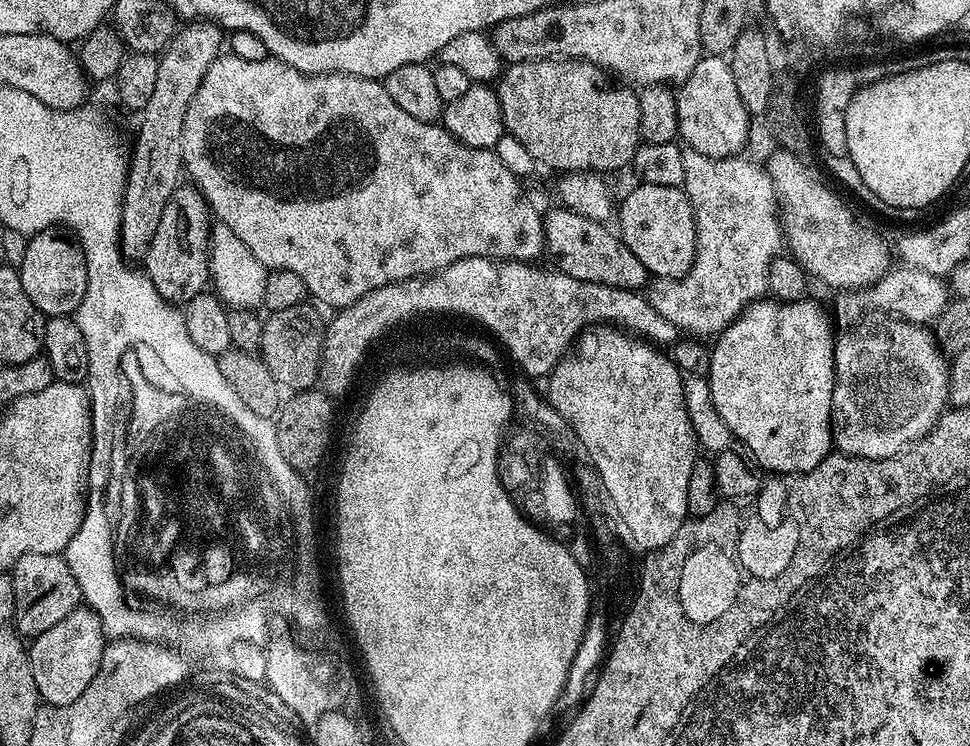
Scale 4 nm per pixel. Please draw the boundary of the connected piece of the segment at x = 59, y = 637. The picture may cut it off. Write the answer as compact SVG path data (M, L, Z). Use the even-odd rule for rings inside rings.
M87 606L75 608L58 626L50 626L41 636L31 641L28 661L34 674L36 689L45 705L61 708L86 690L88 683L98 674L102 651L102 629L100 619Z

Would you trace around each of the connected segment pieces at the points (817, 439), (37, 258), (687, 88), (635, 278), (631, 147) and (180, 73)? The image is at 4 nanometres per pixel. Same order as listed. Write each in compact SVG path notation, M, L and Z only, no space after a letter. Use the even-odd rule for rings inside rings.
M761 298L755 304L751 304L750 307L744 309L744 313L728 329L715 337L714 343L711 345L712 357L710 358L708 385L710 386L710 394L714 398L714 406L718 406L718 414L722 414L722 422L726 422L726 426L732 432L733 437L739 443L740 440L744 443L745 449L743 448L743 451L765 473L767 473L766 471L768 471L768 474L799 474L801 472L809 472L810 470L814 470L814 466L821 464L833 451L832 391L834 390L834 382L836 381L837 337L835 335L832 336L832 328L834 329L834 324L830 319L829 313L827 316L811 298L795 300L793 302L781 302L775 298Z
M59 227L37 231L26 246L26 258L18 265L22 290L45 317L72 316L86 294L86 258L79 243Z
M701 55L690 78L679 85L676 105L679 139L691 151L706 154L706 158L730 158L745 151L743 148L748 144L750 117L746 106L742 106L742 98L738 98L732 65L725 57Z
M556 206L552 213L544 216L544 246L547 255L552 255L556 263L553 265L570 278L631 292L643 289L649 283L646 266L630 254L630 246L626 246L613 229L611 232L601 221L591 220L563 206Z
M561 58L559 60L523 60L517 64L508 64L503 69L502 75L499 77L498 83L495 85L498 94L498 102L502 106L502 116L505 131L526 148L527 151L535 158L541 167L548 167L558 170L557 173L567 174L570 172L594 172L597 174L609 174L622 169L624 166L629 167L632 163L633 154L636 152L640 144L640 128L641 128L641 110L640 97L631 87L625 86L620 82L612 82L616 84L608 84L609 77L605 75L601 69L595 64L590 64L586 60L569 60Z
M188 22L172 37L167 48L159 53L156 62L158 66L156 85L154 85L150 102L146 102L146 106L138 113L140 125L136 128L136 146L132 150L132 160L130 156L130 167L126 172L124 201L120 211L120 253L129 262L143 261L144 255L150 250L150 242L154 242L154 234L158 231L162 210L181 183L180 172L182 176L184 155L180 139L186 122L186 110L190 106L190 98L198 94L198 86L202 86L202 78L206 70L210 70L217 56L221 55L220 35L222 35L221 29L211 22Z

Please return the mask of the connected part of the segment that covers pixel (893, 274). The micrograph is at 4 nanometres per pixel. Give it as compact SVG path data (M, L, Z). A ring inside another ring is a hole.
M896 266L889 270L871 288L865 288L855 294L845 296L848 297L845 300L838 301L836 304L834 320L837 325L852 323L852 325L855 325L857 323L855 320L860 316L860 304L865 304L866 307L873 308L876 312L884 312L880 314L887 314L889 317L901 320L909 320L911 324L928 326L937 321L949 305L950 288L941 277L926 274L926 270Z

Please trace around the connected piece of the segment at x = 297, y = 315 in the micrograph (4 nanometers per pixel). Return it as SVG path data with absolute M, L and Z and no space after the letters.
M307 307L278 310L263 321L261 346L258 353L276 383L292 392L303 392L317 383L320 374L322 332L316 329Z

